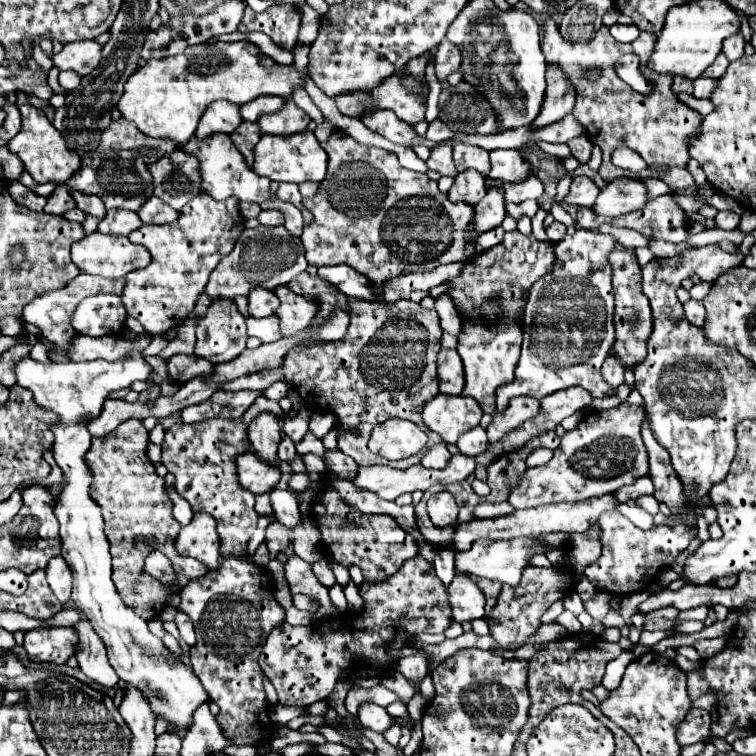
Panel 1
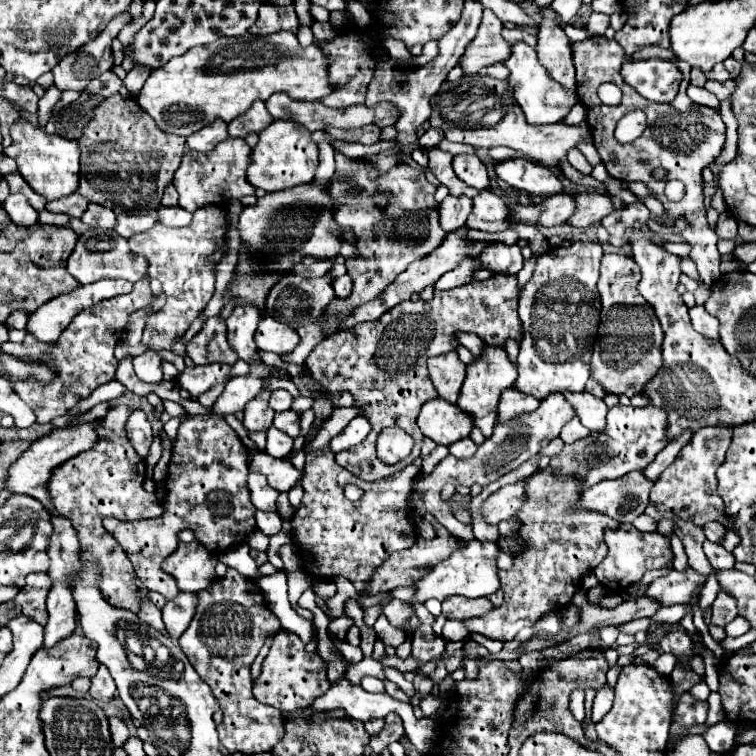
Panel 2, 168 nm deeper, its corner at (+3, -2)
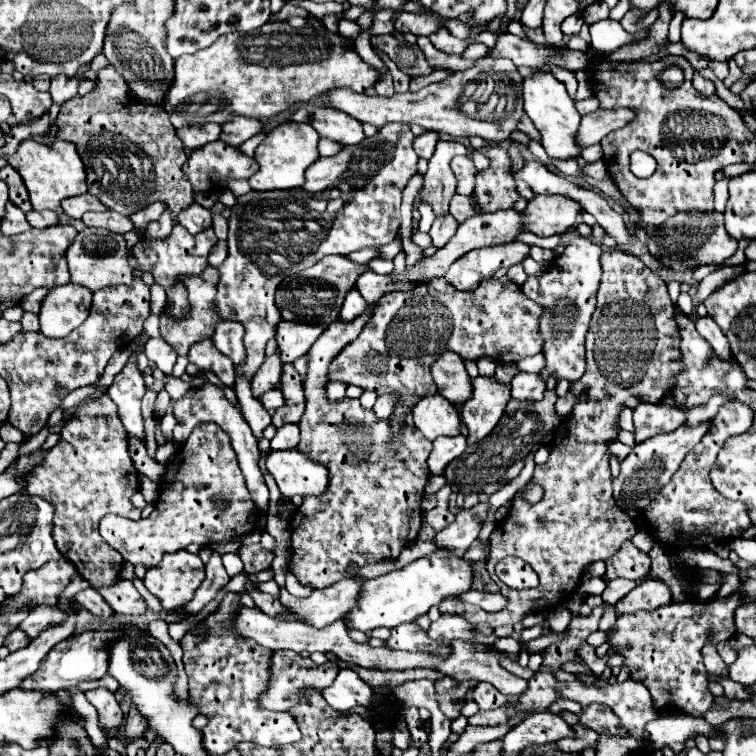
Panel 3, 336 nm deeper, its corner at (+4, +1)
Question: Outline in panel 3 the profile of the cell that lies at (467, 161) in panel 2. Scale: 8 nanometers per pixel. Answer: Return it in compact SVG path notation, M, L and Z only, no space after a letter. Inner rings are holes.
M456 156L452 160L452 172L458 180L456 192L462 196L472 196L474 192L474 178L476 178L476 168L468 156Z

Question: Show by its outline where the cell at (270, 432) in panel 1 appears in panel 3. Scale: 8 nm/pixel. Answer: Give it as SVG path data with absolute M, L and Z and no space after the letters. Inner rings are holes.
M276 350L276 354L268 356L264 360L262 368L254 374L254 378L252 378L252 394L258 398L260 394L276 388L278 380L280 380L280 372L282 372L282 360L280 360L278 350Z

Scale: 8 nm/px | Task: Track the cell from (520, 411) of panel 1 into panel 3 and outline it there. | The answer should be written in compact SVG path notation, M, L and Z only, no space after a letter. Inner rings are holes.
M520 372L512 378L510 390L512 390L512 398L516 398L516 400L528 400L528 402L542 400L542 394L546 390L546 382L542 380L540 374Z

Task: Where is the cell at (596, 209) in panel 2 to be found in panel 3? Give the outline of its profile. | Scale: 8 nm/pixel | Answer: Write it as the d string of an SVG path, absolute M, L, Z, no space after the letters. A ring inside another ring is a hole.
M534 196L524 214L524 232L532 232L536 236L554 236L570 230L578 222L582 208L578 202L566 196Z

